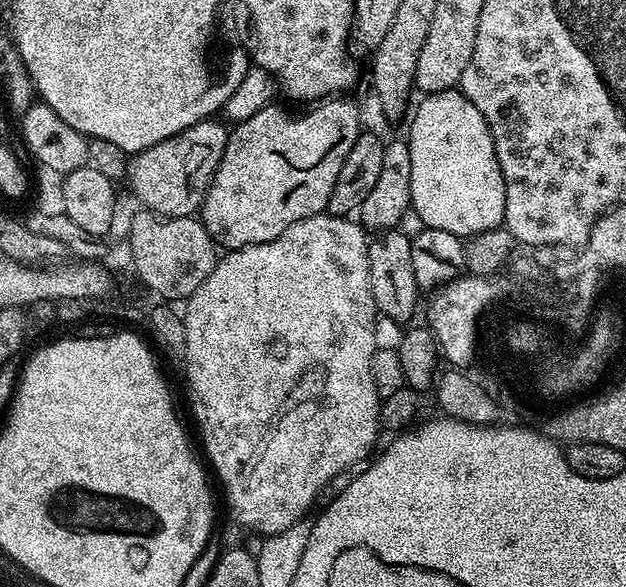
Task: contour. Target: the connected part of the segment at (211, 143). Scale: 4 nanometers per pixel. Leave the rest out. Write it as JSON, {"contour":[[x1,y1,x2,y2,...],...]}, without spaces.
{"contour":[[219,119,200,120,194,126,135,153,127,161,126,184,132,187,140,203,137,205,155,212,157,216,191,216,199,213,226,150,229,131,229,125]]}

